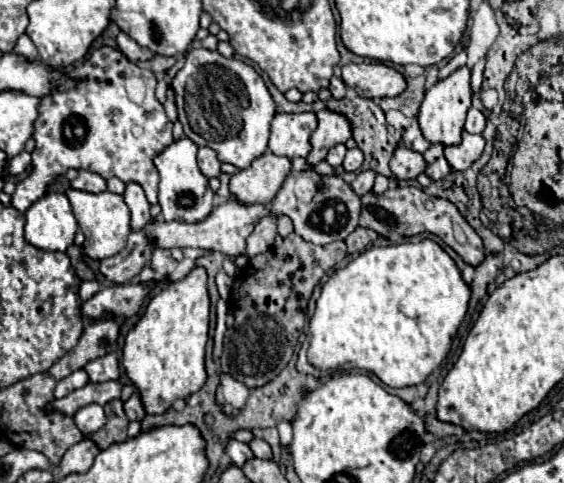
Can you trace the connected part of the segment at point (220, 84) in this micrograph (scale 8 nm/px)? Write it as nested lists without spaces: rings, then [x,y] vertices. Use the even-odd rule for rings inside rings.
[[[196,47],[188,51],[184,67],[176,73],[172,81],[184,81],[184,101],[186,101],[184,111],[188,115],[190,127],[194,129],[194,133],[212,143],[208,147],[212,147],[218,153],[220,161],[232,163],[238,169],[246,169],[256,157],[264,155],[270,137],[270,121],[276,115],[276,105],[264,79],[256,73],[252,65],[234,57],[226,59],[218,51]],[[238,81],[242,81],[248,95],[248,107],[240,109],[242,117],[240,131],[238,131]]]

